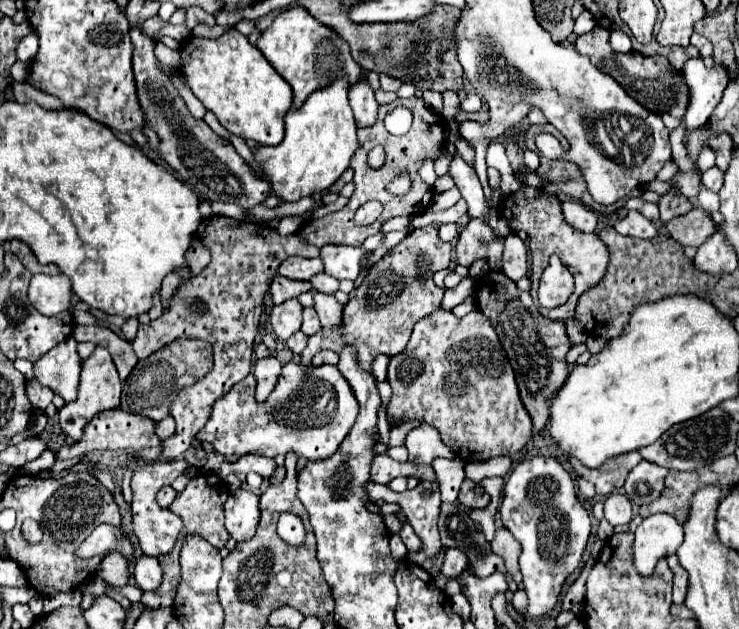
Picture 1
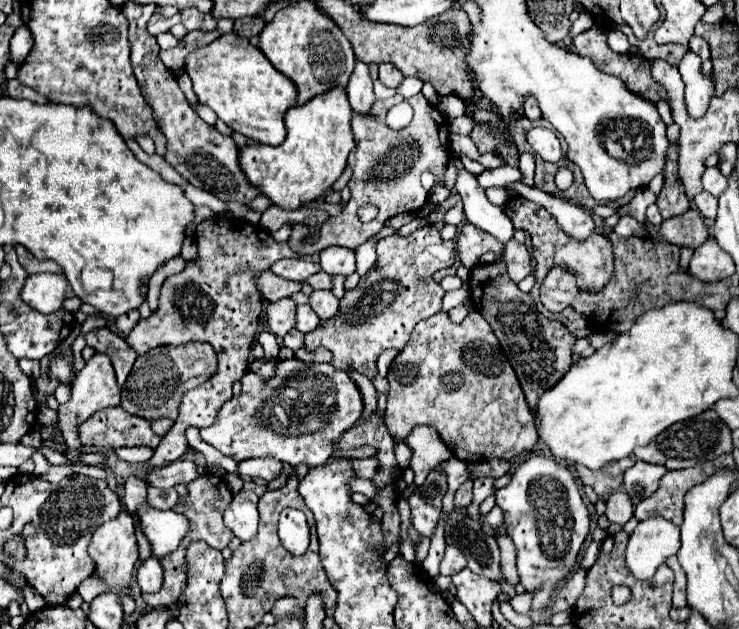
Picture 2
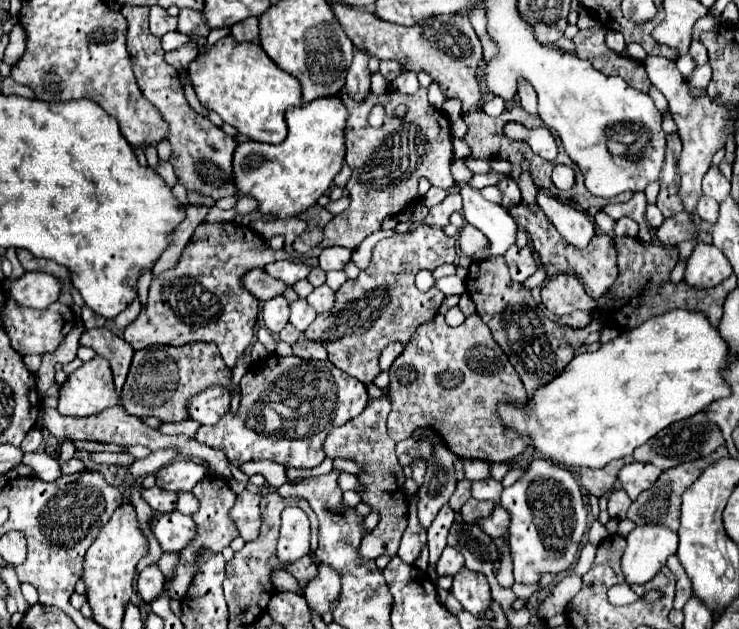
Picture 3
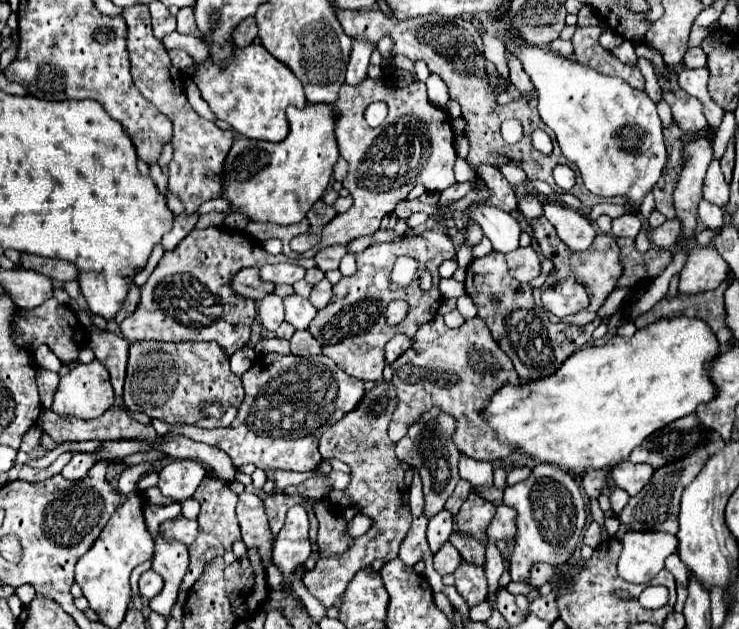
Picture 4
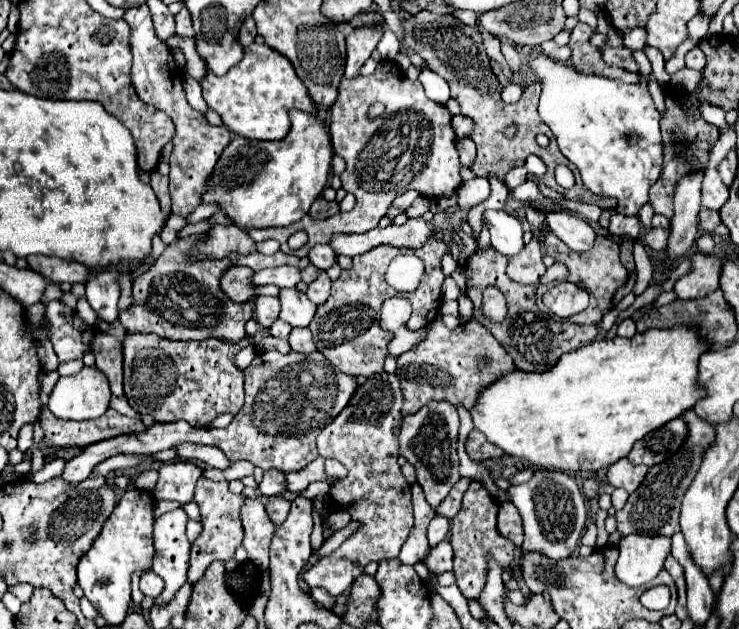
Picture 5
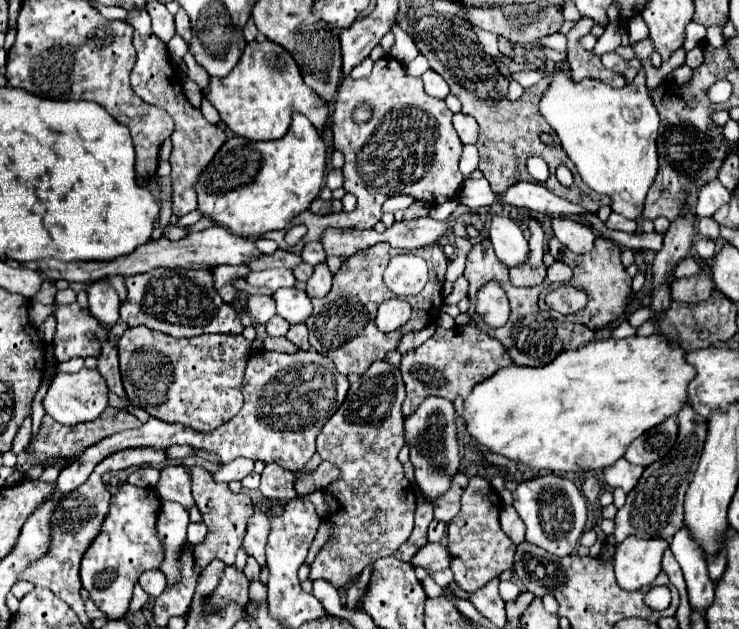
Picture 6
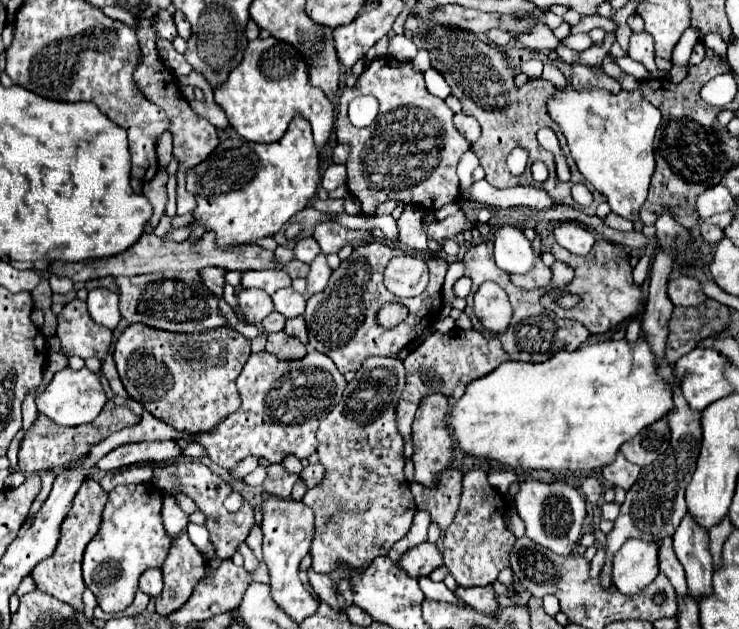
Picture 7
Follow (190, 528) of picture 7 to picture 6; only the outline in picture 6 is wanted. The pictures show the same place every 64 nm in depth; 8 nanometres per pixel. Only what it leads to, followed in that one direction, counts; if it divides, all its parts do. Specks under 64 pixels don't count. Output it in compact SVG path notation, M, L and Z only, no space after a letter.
M192 523L188 525L187 528L187 540L188 544L190 545L196 545L202 540L204 540L206 534L208 532L208 529L206 528L206 525L201 523Z

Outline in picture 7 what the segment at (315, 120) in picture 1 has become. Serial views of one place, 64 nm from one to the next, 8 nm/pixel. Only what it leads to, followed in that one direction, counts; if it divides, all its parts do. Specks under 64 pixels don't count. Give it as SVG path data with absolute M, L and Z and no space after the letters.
M296 116L296 118L290 122L286 134L284 134L278 142L272 142L272 144L256 144L256 142L248 142L248 140L244 140L244 138L226 138L226 140L222 140L222 142L218 144L218 148L212 152L212 156L208 156L208 160L204 160L204 164L198 164L196 168L192 168L192 172L188 172L188 184L186 184L186 188L188 188L188 192L192 192L192 194L196 196L196 200L198 200L198 206L196 206L196 210L194 210L196 222L200 222L206 230L216 232L216 238L220 240L220 244L252 244L252 242L256 242L258 238L274 236L296 212L304 210L304 208L308 206L308 202L314 198L318 184L320 184L320 152L318 152L318 148L316 148L316 144L314 144L310 122L308 122L306 118L302 118L302 116Z

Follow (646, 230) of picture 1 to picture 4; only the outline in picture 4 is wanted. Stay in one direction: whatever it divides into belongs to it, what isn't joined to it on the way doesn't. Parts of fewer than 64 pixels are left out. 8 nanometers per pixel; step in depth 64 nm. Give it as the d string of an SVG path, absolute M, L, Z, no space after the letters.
M624 214L620 218L614 218L612 222L612 234L614 236L628 236L628 238L636 238L636 234L640 232L642 220L636 214Z

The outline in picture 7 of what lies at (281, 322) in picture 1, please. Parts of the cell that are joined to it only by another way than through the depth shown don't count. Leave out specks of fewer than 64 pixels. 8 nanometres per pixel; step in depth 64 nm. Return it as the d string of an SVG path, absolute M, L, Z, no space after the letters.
M256 288L242 290L238 294L238 302L246 316L246 322L250 322L250 324L260 324L270 312L274 312L272 298L266 292L260 292Z

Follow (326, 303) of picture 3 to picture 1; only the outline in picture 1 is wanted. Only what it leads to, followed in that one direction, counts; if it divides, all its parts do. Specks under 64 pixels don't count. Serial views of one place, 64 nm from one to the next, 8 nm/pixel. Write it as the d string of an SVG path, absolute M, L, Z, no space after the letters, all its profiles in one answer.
M314 294L314 300L316 300L314 310L318 312L322 326L330 330L340 330L344 306L330 294Z

